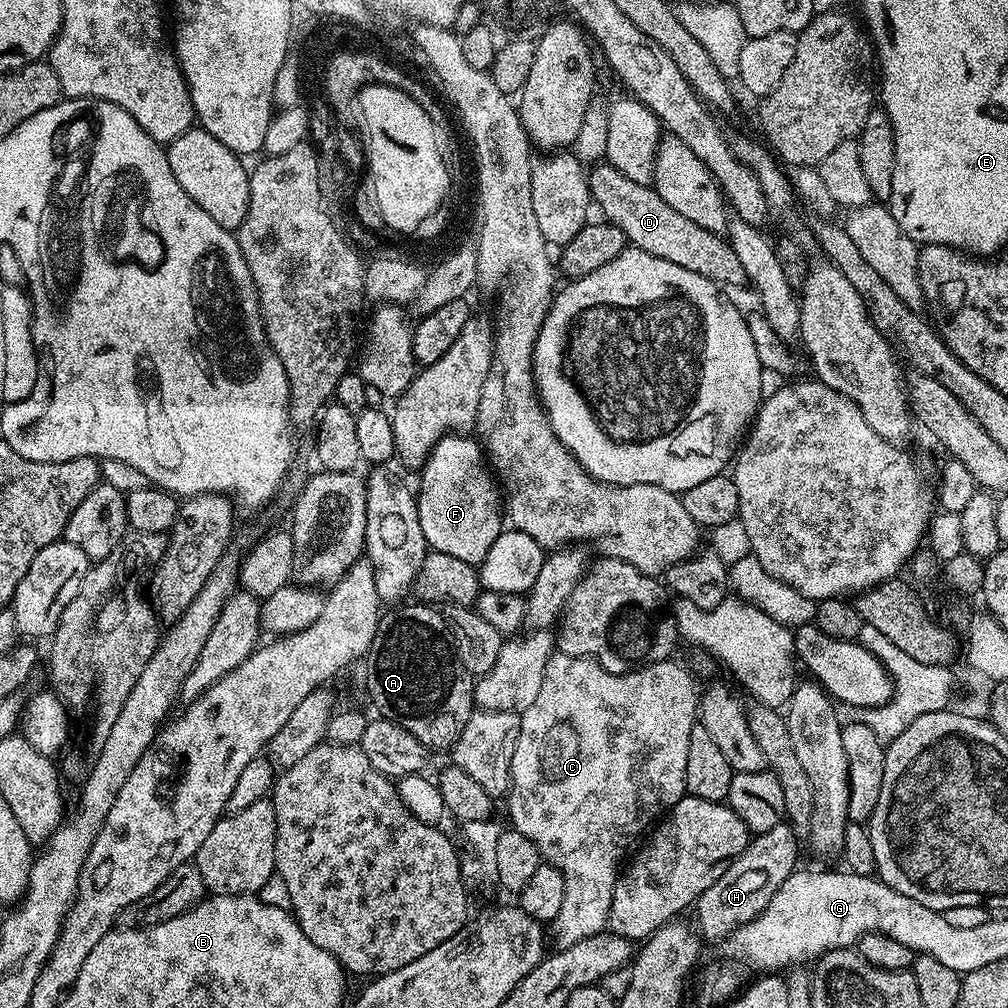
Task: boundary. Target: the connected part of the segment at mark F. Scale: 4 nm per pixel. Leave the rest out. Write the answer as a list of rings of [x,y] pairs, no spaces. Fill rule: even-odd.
[[[449,434],[432,447],[424,467],[419,469],[420,490],[415,493],[418,520],[425,535],[427,547],[434,552],[462,558],[462,562],[479,565],[490,554],[490,546],[502,531],[502,496],[497,481],[486,463],[486,453],[479,443],[468,434]]]

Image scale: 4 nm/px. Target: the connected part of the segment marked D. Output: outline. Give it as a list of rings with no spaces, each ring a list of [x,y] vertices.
[[[602,162],[589,171],[588,188],[591,190],[593,203],[597,209],[602,210],[601,215],[605,221],[620,228],[633,247],[702,274],[717,285],[745,285],[745,267],[734,252],[732,244],[723,235],[705,230],[702,226],[695,225],[690,218],[683,217],[678,210],[671,209],[658,195],[655,187],[633,182],[614,169],[612,164]]]

